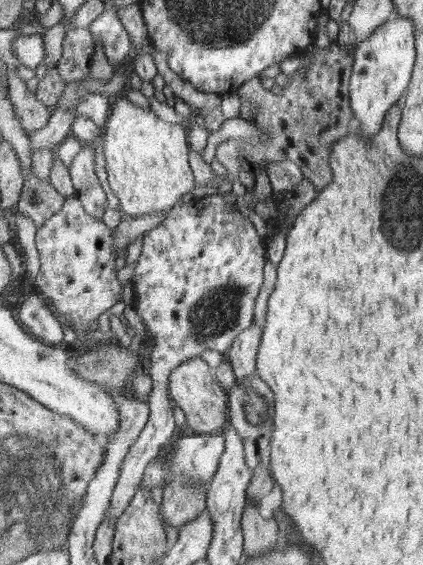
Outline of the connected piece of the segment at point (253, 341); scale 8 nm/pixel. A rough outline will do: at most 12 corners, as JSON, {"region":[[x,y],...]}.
{"region":[[254,324],[235,340],[229,360],[237,382],[257,371],[261,327]]}

